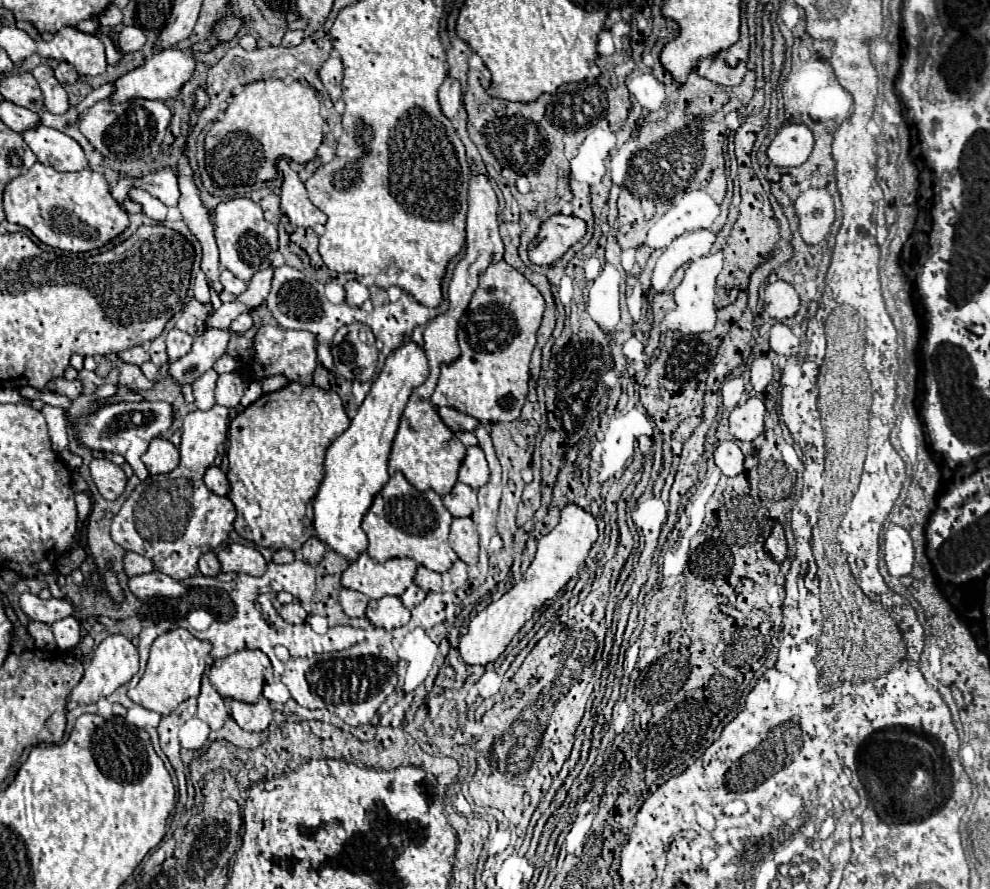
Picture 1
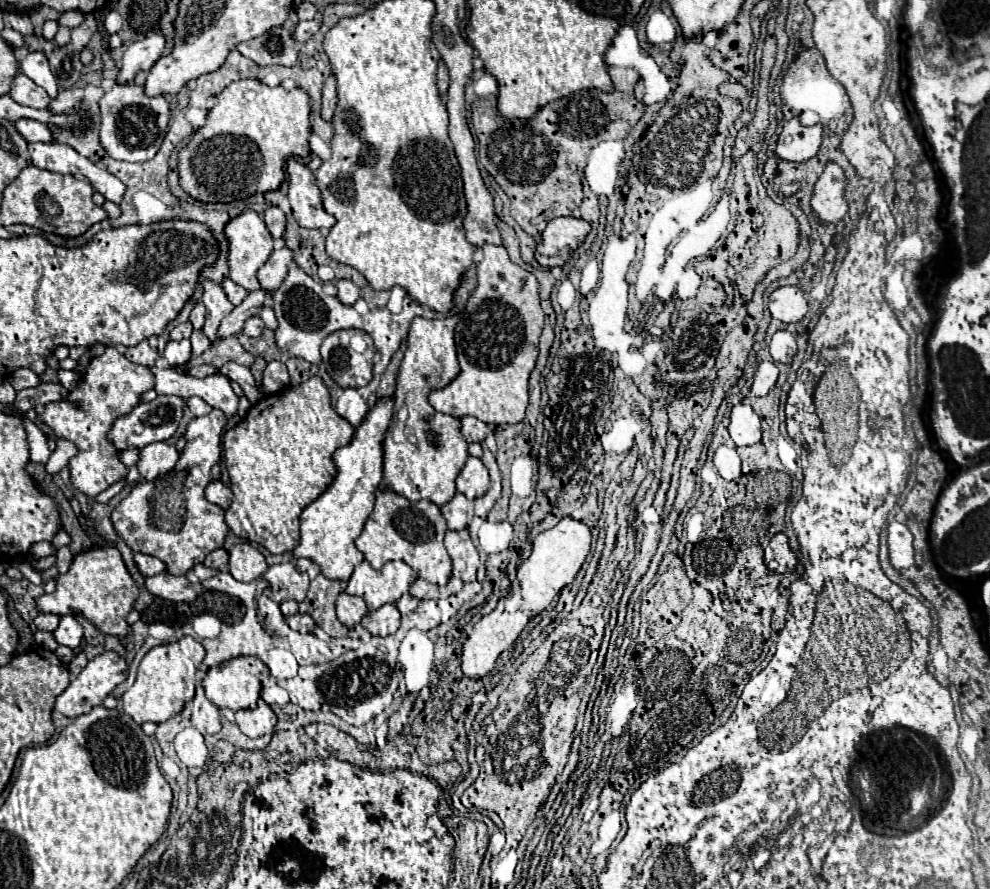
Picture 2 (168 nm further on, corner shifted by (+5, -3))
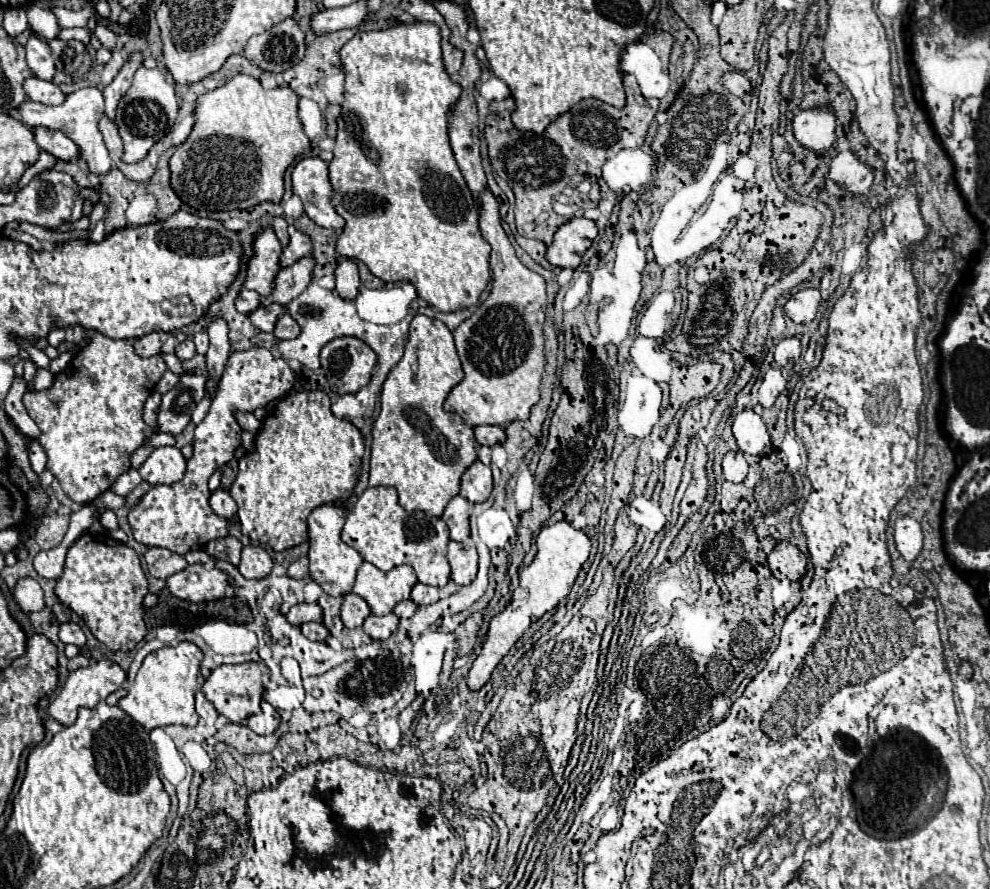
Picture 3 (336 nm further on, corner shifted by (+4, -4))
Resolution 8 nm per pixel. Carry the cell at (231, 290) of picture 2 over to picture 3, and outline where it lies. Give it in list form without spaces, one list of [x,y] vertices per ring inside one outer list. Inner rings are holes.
[[[245,287],[241,289],[241,293],[239,293],[237,301],[235,301],[237,311],[239,311],[241,315],[253,313],[253,311],[259,307],[259,303],[261,303],[261,295],[257,295],[257,291],[249,291],[249,289],[245,289]]]

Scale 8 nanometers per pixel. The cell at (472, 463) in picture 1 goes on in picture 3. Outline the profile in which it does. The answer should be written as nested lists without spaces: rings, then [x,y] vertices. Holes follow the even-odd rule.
[[[477,459],[463,473],[463,479],[461,479],[461,497],[465,497],[471,503],[479,503],[479,501],[485,501],[491,491],[493,491],[491,469]]]

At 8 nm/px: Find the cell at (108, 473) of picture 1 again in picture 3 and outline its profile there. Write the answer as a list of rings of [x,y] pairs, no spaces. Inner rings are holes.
[[[93,331],[89,343],[77,351],[61,373],[55,375],[55,381],[49,389],[27,391],[23,395],[27,413],[41,429],[37,441],[47,455],[47,469],[57,477],[61,489],[71,501],[81,505],[91,503],[97,495],[107,491],[119,475],[131,469],[133,451],[153,435],[153,429],[143,421],[143,405],[155,391],[155,385],[165,371],[167,365],[161,353],[143,359],[135,353],[131,339],[109,339],[103,333]]]

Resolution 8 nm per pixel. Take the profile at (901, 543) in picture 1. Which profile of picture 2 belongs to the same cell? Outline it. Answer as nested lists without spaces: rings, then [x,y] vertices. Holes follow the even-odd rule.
[[[896,520],[888,524],[888,552],[890,552],[890,564],[896,570],[906,570],[914,564],[912,534],[904,524]]]

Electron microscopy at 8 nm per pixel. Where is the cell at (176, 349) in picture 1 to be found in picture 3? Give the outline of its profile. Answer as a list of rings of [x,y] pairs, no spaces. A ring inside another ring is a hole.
[[[185,339],[185,341],[175,349],[175,355],[177,355],[181,361],[191,359],[191,357],[195,355],[195,345],[193,345],[193,341],[191,341],[191,339]]]

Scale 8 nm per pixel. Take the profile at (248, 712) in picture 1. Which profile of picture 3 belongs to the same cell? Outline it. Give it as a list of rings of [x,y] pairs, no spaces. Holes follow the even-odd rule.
[[[267,701],[261,703],[261,709],[263,709],[261,715],[249,717],[245,725],[247,725],[251,731],[255,731],[257,735],[271,735],[271,733],[277,729],[281,717],[279,717],[279,713],[275,711],[275,707],[269,705]]]

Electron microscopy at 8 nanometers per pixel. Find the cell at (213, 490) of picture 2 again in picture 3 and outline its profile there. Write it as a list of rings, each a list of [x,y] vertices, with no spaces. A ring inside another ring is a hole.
[[[223,489],[213,491],[209,503],[211,503],[211,509],[213,509],[219,517],[223,517],[223,519],[231,519],[231,517],[237,513],[235,501],[233,501],[231,495],[229,495],[227,491],[223,491]]]

